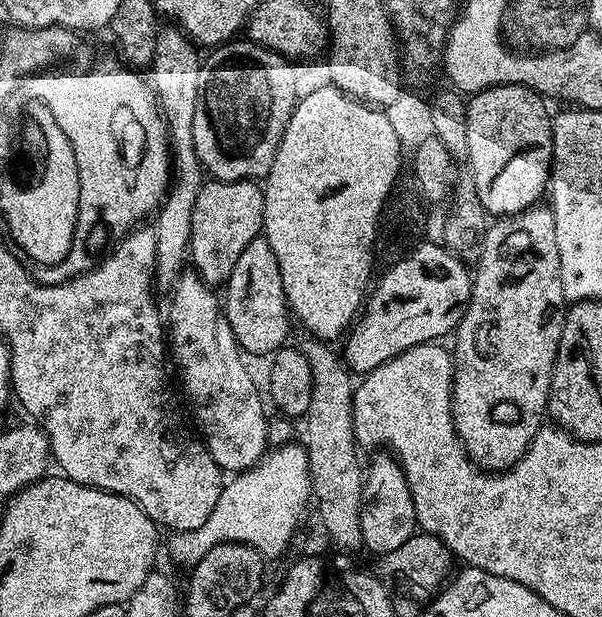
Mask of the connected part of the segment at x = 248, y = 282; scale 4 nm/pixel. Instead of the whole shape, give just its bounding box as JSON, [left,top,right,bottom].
[225,241,289,361]

